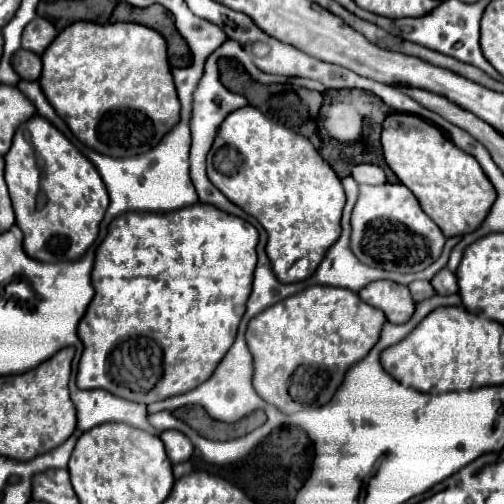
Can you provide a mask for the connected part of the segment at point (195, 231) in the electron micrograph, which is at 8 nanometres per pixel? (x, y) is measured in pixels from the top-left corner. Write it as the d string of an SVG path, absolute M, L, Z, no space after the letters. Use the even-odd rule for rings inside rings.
M195 203L195 205L183 207L177 211L169 211L169 213L127 211L115 217L109 223L105 239L95 251L95 267L91 271L91 283L95 289L95 297L77 327L77 335L83 341L83 355L77 367L77 387L99 387L123 399L131 399L135 403L149 405L149 403L155 403L155 401L161 401L161 399L167 399L179 393L187 393L195 389L197 385L201 385L203 381L207 381L209 375L215 371L217 363L227 353L227 349L233 345L239 321L245 311L245 303L251 293L251 281L253 281L253 271L257 263L257 253L255 253L257 241L259 241L259 233L249 221L239 219L235 215L227 215L225 211L219 211L217 207L209 203Z

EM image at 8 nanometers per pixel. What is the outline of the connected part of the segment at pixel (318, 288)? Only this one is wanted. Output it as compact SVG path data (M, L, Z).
M311 285L255 315L245 331L247 347L253 355L253 387L261 399L275 405L283 413L295 413L305 405L327 403L343 381L345 371L361 361L377 343L385 323L383 311L359 299L351 289L331 285Z

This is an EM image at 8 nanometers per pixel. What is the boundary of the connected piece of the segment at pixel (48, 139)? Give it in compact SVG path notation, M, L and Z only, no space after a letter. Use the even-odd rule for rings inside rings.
M33 115L17 127L11 149L5 155L5 181L15 209L15 223L23 231L23 249L27 255L47 263L71 261L79 259L95 241L99 223L109 205L105 183L95 165L45 117Z

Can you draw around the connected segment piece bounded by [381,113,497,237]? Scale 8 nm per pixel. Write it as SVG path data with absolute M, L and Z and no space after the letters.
M391 113L383 121L381 145L391 171L417 197L423 211L443 229L445 237L471 233L487 217L497 197L491 181L479 163L455 147L435 125L417 115Z

